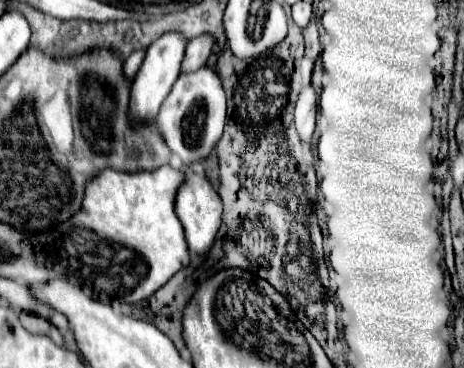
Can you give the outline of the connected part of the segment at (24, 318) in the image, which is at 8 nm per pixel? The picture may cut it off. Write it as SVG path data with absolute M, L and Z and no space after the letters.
M21 311L21 313L19 313L19 319L21 319L23 327L27 327L27 331L39 333L39 335L47 335L47 337L51 337L55 343L63 345L63 343L61 343L61 333L59 333L57 327L53 327L47 319L43 319L43 317L35 315L35 313L29 313L29 311Z

